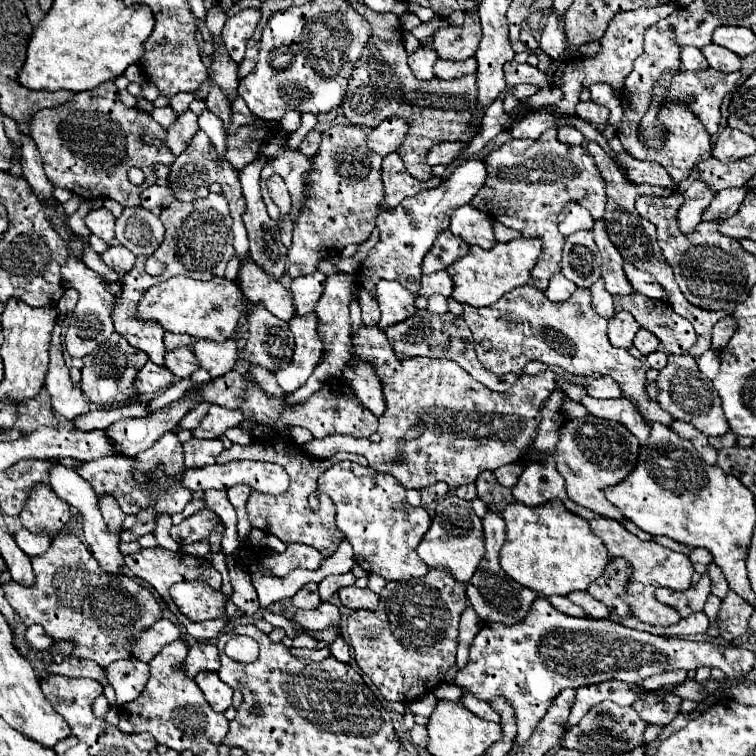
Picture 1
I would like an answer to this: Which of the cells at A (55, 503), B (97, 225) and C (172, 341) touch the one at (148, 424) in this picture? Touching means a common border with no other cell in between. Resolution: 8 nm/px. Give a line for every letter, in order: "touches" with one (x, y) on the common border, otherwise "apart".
A: apart
B: apart
C: apart

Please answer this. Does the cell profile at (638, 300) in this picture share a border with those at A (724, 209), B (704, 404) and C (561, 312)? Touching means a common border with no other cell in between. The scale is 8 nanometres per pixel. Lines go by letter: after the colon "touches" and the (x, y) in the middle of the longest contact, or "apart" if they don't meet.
A: apart
B: touches (679, 353)
C: apart

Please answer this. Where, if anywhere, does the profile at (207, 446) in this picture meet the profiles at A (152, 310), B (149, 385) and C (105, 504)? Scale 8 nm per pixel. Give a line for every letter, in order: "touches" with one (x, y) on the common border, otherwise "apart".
A: apart
B: apart
C: apart

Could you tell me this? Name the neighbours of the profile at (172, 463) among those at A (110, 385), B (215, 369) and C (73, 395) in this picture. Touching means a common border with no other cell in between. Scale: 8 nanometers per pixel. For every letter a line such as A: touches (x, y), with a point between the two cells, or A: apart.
A: apart
B: apart
C: apart

